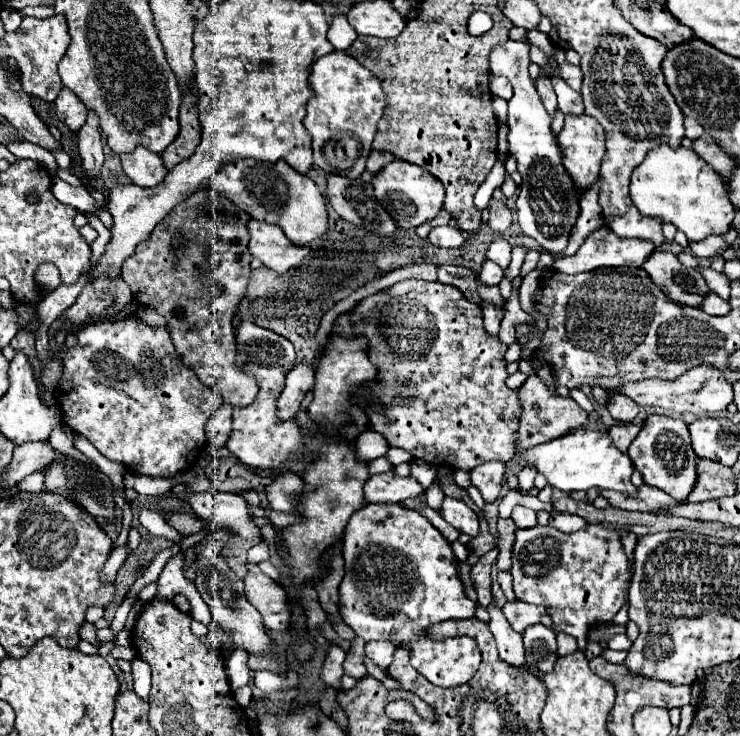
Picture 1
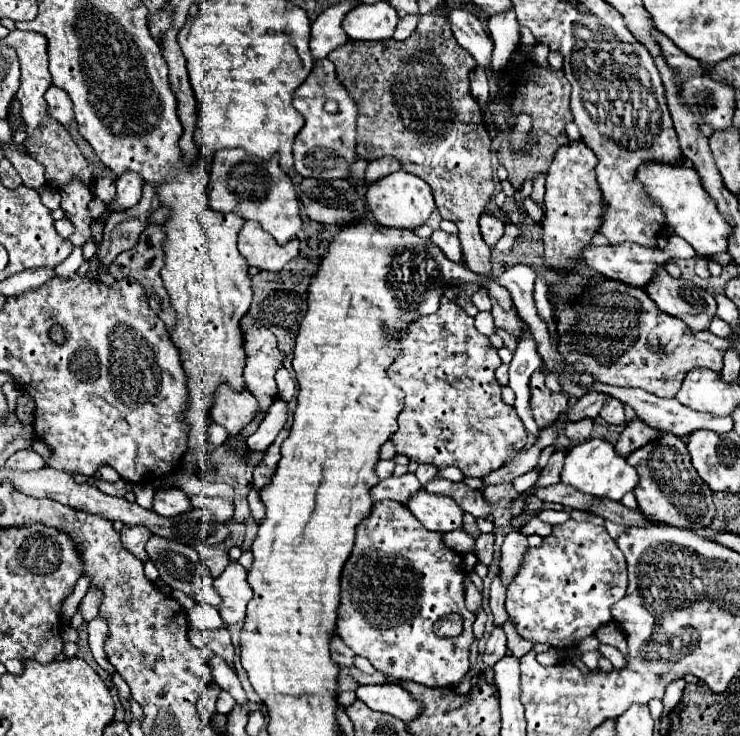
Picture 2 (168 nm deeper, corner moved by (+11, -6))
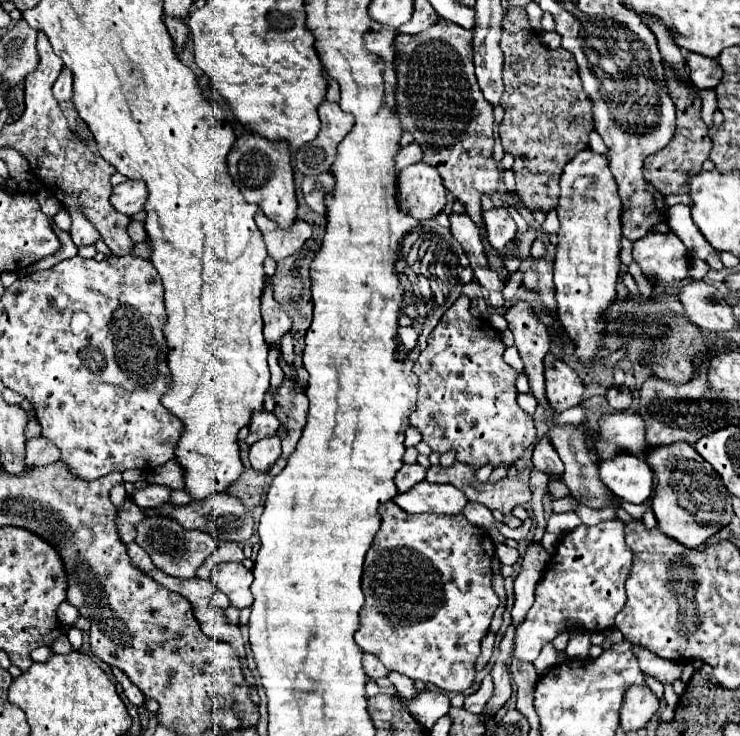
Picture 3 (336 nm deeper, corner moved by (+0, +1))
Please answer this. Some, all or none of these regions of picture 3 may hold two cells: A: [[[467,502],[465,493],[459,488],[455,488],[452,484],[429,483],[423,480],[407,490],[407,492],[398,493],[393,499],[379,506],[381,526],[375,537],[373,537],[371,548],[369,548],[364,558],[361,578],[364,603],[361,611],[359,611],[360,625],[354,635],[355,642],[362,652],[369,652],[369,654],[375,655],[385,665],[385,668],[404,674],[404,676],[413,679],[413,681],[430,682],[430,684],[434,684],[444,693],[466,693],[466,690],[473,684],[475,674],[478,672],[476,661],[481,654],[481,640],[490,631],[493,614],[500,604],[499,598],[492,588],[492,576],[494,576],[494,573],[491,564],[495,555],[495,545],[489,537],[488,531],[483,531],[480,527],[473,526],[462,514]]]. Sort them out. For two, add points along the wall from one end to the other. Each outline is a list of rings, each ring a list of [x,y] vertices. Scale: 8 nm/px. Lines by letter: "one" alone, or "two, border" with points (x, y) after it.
A: two, border (391, 499), (411, 513), (431, 512), (444, 516), (456, 516), (461, 513)

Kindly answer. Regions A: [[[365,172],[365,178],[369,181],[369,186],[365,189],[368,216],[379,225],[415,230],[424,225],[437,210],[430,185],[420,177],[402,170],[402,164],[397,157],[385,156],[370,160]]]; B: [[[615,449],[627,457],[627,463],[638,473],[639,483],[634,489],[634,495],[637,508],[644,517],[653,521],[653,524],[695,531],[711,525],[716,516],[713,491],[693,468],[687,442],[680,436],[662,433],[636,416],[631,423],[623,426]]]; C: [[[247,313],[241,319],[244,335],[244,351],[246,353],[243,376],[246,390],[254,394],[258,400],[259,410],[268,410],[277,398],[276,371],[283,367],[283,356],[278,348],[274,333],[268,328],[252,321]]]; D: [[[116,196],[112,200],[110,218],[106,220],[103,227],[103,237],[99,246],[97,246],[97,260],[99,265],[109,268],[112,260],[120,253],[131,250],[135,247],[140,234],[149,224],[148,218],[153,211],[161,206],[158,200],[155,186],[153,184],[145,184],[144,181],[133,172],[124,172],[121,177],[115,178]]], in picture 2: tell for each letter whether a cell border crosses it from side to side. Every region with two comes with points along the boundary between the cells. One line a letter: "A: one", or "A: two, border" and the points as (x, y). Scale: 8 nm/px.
A: two, border (401, 170), (391, 172), (369, 184)
B: two, border (662, 433), (644, 444), (626, 456)
C: one
D: two, border (144, 183), (141, 188), (140, 198), (136, 204), (125, 210), (113, 212)

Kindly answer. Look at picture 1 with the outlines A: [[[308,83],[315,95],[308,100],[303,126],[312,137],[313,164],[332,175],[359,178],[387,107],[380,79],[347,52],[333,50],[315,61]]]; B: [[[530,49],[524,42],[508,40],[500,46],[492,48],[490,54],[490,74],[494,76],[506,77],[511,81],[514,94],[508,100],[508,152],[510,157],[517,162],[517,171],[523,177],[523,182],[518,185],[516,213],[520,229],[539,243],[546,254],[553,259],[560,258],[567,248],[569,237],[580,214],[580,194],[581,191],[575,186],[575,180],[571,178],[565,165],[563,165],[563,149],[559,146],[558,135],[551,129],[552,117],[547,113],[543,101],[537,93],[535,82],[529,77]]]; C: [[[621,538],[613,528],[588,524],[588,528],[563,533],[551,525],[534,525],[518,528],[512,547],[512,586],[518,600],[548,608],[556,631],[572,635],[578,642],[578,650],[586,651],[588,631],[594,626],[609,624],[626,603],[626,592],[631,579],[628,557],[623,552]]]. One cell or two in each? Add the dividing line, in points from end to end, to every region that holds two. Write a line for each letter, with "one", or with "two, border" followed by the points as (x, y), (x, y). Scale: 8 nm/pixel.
A: one
B: one
C: one

